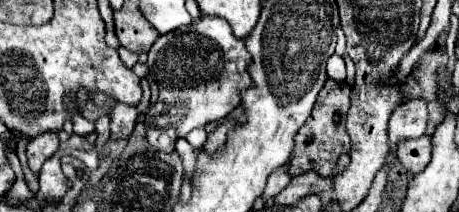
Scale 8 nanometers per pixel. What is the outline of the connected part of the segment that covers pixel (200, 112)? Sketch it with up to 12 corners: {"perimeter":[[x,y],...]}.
{"perimeter":[[227,21],[157,37],[147,143],[225,119],[253,85]]}

